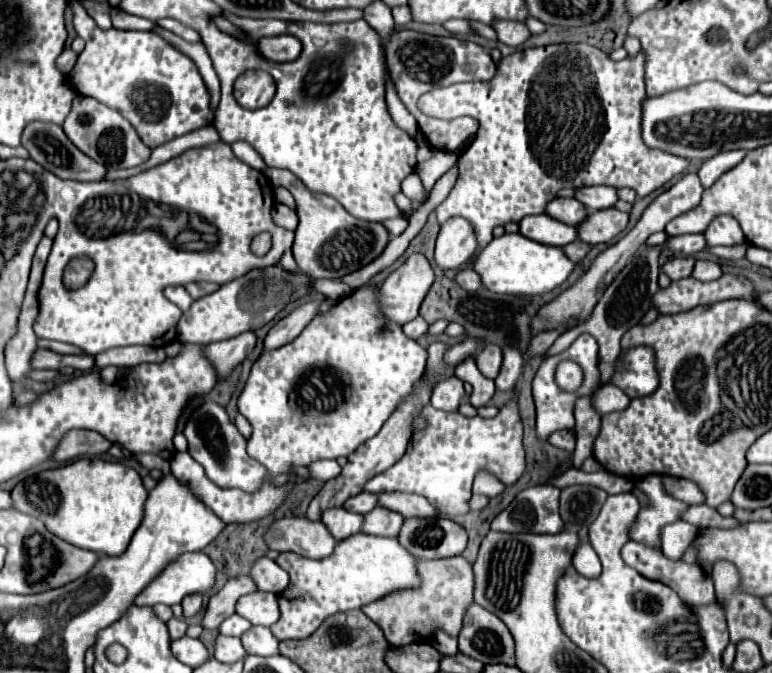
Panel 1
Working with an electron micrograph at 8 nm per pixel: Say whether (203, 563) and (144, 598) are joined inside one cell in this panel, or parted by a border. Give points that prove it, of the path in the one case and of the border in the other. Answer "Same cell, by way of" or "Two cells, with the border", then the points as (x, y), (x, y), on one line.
Same cell, by way of (176, 594)

